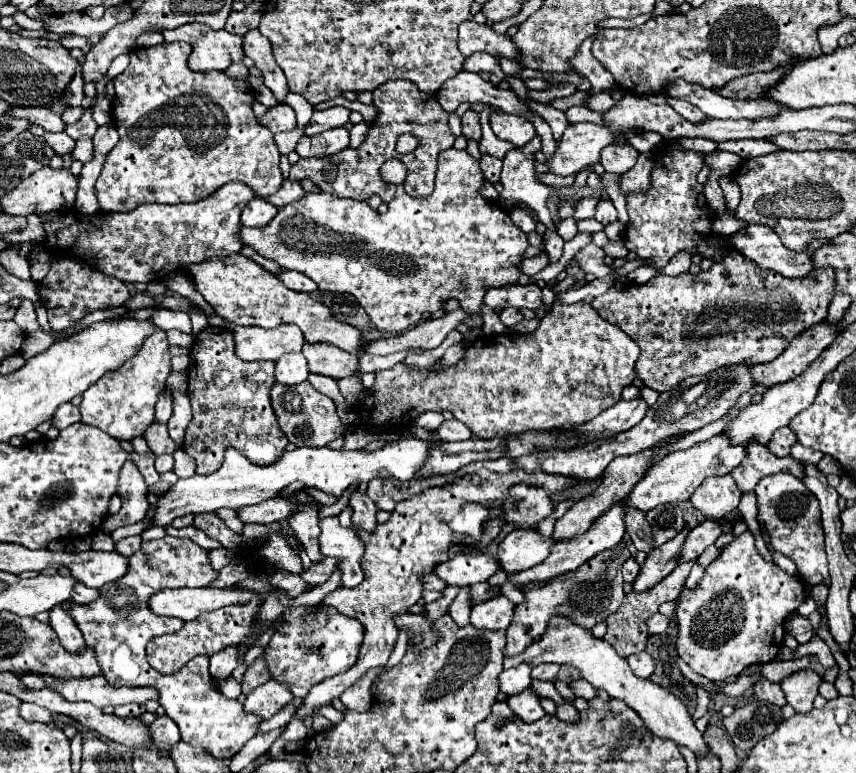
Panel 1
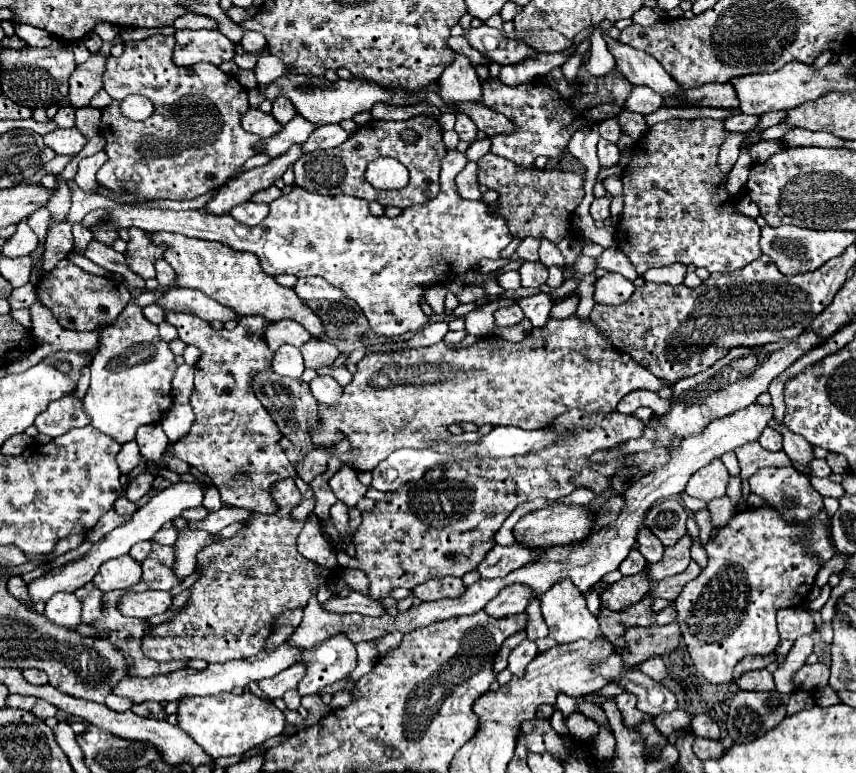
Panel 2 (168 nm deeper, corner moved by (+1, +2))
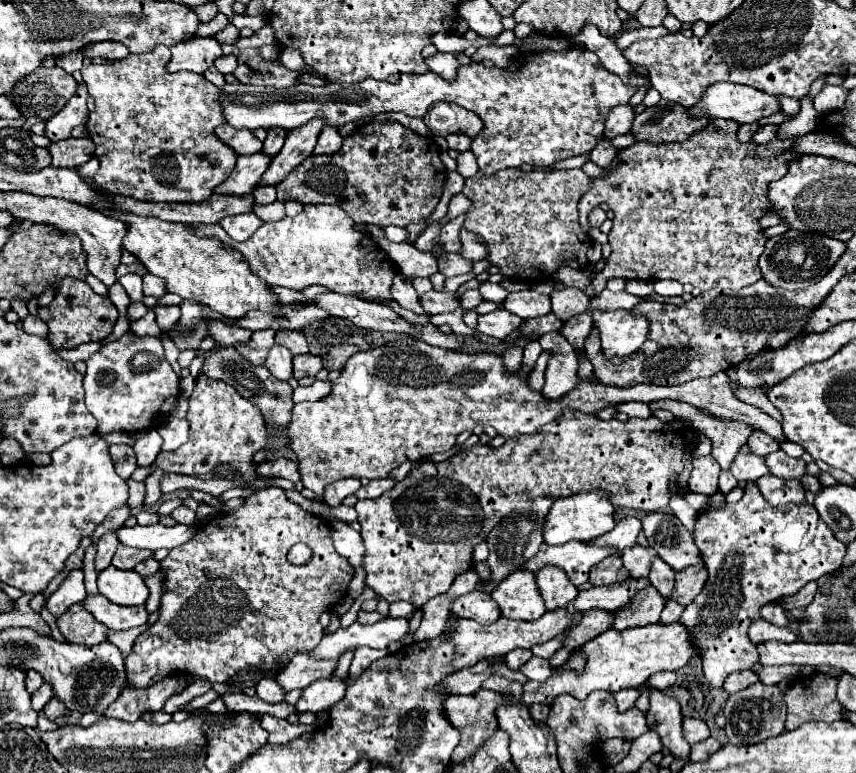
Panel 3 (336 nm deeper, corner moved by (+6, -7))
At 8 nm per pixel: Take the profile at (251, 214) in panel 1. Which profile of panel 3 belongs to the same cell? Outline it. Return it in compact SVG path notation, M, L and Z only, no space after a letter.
M247 213L247 215L225 217L223 221L219 221L219 225L229 233L233 241L245 241L263 225L263 221L255 213Z

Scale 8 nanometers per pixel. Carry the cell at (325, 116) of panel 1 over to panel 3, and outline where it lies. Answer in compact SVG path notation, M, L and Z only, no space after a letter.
M263 151L239 157L233 173L227 177L223 185L219 185L219 189L215 189L215 193L225 193L225 195L253 193L257 181L261 179L269 163L271 163L271 157L267 157Z

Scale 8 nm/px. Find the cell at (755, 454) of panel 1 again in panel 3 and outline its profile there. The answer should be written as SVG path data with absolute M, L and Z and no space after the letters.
M743 445L731 465L731 473L737 481L757 481L759 477L769 473L769 467L763 457L757 457L751 453L747 445Z

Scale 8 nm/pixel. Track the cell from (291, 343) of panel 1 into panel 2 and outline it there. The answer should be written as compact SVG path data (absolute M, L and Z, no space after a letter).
M292 320L274 322L268 326L268 332L266 332L266 342L272 350L280 348L280 344L292 344L292 346L300 348L310 338L312 338L310 332L306 332L300 324L292 322Z

